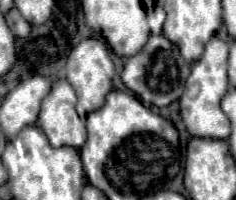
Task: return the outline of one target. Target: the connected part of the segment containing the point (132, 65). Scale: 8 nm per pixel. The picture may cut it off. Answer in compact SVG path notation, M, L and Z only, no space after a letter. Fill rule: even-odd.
M159 34L159 36L149 36L149 42L141 48L141 52L125 60L121 80L129 90L133 90L139 96L139 100L145 106L163 108L181 98L189 70L191 70L191 66L181 56L179 48L175 44L171 44L163 34Z

